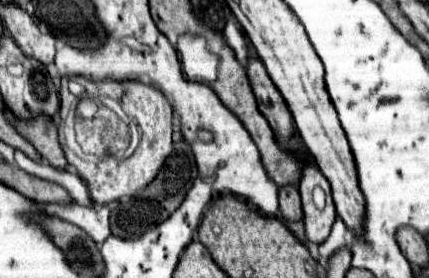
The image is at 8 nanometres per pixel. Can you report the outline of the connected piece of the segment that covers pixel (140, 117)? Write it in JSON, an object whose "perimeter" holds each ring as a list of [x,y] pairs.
{"perimeter":[[[136,80],[122,82],[120,86],[122,86],[120,104],[122,104],[124,112],[128,116],[132,116],[132,120],[136,120],[136,124],[142,132],[142,140],[140,140],[136,152],[128,160],[122,160],[122,162],[118,162],[118,160],[86,162],[86,160],[78,158],[70,148],[64,148],[70,166],[88,182],[94,204],[108,204],[108,202],[120,200],[122,196],[136,194],[136,190],[148,186],[154,180],[154,176],[162,168],[164,160],[172,152],[172,106],[168,104],[166,96],[158,88],[136,82]]]}

